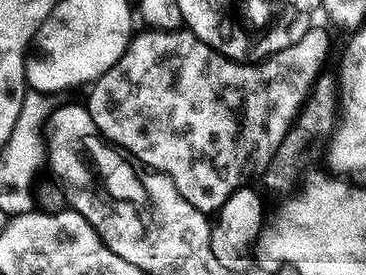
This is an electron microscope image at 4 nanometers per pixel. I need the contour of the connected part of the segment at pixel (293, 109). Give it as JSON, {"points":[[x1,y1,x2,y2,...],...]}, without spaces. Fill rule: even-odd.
{"points":[[183,27,169,30,148,28,143,32,147,33,136,32,132,36,131,42,127,44,125,55,121,55,121,59,117,59,117,63,113,63,113,67,109,67,109,71,101,74,90,86,89,92,91,94,85,98,87,110,93,119,93,123,99,129,98,136,105,137,112,145,119,146,124,153,134,158,140,166,156,173,164,173,169,179,173,179,177,191,181,191,181,195,185,195,185,199,189,199,189,203,193,203,193,207,197,207,197,211,208,215,214,214,230,199,234,192,250,186,254,177,256,180,262,178,263,174,266,173,277,147,281,147,281,141,285,139,287,132,291,130,291,125,298,117,299,110,306,104,311,89,314,88,315,82,319,80,324,72,323,64,326,63,327,56,331,53,331,37,323,29,309,27,305,31,305,35,301,35,301,39,297,39,297,43,285,47,280,53,265,57,258,63,244,63,231,61,213,47,206,45,201,39,197,39,197,35,193,35]]}

